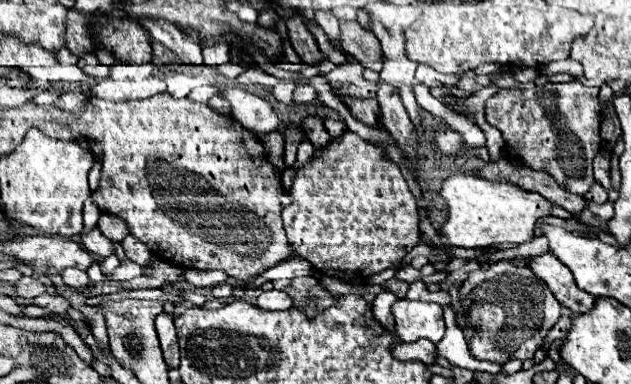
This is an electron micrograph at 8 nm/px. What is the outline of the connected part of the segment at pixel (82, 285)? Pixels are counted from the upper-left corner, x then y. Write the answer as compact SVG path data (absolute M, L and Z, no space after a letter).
M68 267L66 271L62 271L62 279L72 289L86 289L88 283L90 283L88 275L84 271L78 271L78 269L72 269L72 267Z

